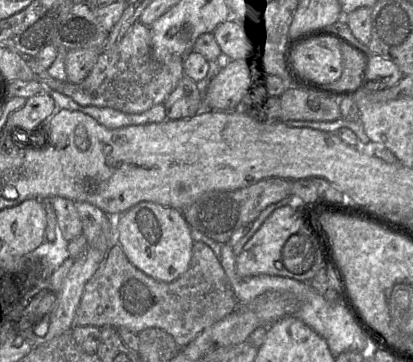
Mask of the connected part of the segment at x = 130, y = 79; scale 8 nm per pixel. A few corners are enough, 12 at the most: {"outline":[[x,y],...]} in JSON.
{"outline":[[137,21],[63,94],[138,114],[162,104],[182,57],[156,60]]}

